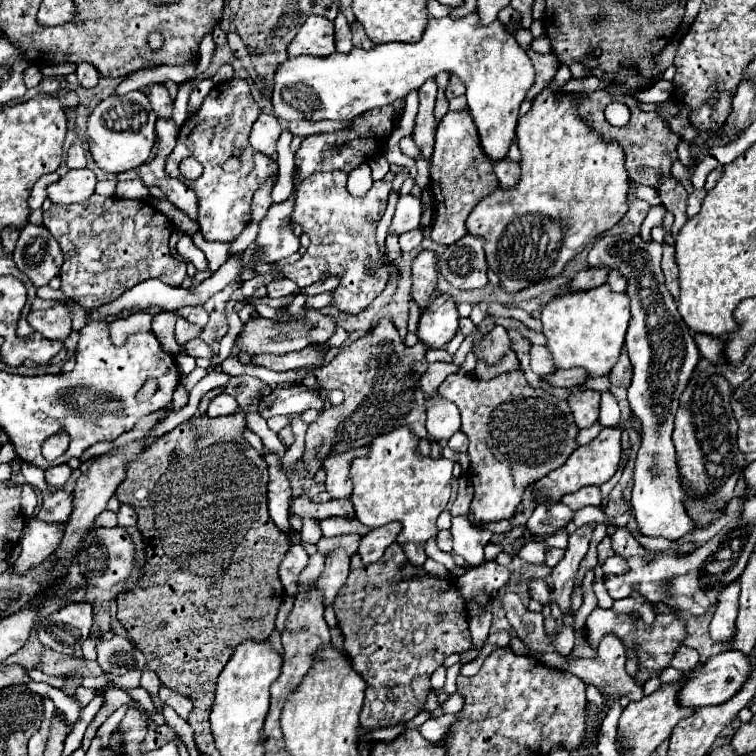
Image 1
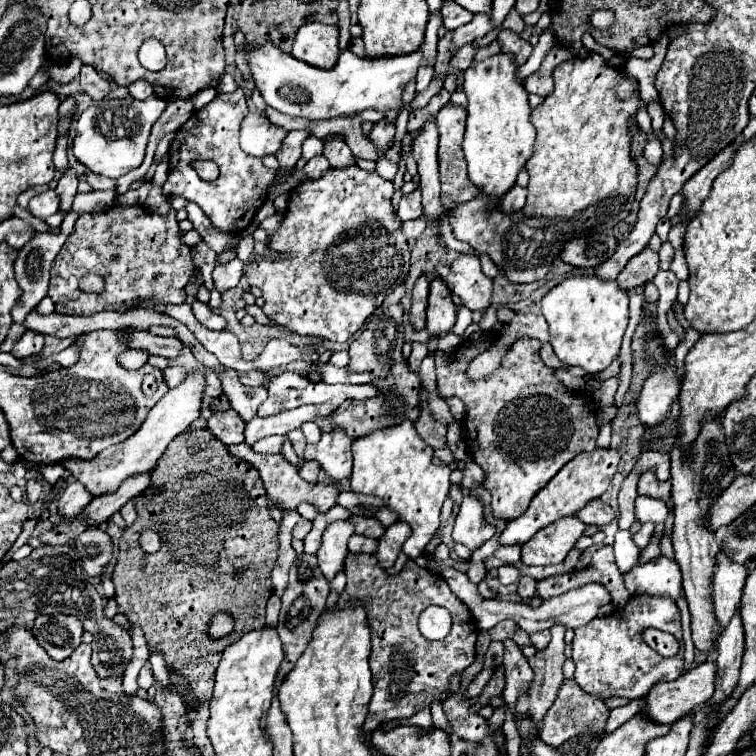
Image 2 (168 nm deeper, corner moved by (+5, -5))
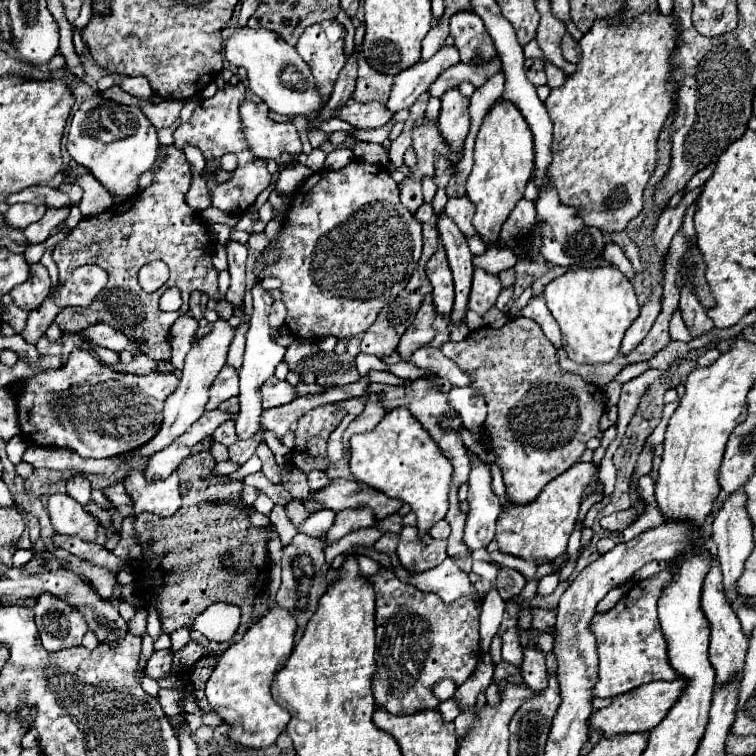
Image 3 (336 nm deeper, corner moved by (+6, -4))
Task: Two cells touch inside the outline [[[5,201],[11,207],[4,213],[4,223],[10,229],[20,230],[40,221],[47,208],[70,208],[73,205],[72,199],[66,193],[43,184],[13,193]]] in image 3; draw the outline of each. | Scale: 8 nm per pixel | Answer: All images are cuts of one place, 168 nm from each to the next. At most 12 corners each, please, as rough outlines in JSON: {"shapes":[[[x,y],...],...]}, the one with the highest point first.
{"shapes":[[[43,184],[13,193],[10,206],[33,203],[53,209],[70,208],[66,193]],[[17,203],[4,213],[10,229],[26,229],[42,219],[47,207]]]}

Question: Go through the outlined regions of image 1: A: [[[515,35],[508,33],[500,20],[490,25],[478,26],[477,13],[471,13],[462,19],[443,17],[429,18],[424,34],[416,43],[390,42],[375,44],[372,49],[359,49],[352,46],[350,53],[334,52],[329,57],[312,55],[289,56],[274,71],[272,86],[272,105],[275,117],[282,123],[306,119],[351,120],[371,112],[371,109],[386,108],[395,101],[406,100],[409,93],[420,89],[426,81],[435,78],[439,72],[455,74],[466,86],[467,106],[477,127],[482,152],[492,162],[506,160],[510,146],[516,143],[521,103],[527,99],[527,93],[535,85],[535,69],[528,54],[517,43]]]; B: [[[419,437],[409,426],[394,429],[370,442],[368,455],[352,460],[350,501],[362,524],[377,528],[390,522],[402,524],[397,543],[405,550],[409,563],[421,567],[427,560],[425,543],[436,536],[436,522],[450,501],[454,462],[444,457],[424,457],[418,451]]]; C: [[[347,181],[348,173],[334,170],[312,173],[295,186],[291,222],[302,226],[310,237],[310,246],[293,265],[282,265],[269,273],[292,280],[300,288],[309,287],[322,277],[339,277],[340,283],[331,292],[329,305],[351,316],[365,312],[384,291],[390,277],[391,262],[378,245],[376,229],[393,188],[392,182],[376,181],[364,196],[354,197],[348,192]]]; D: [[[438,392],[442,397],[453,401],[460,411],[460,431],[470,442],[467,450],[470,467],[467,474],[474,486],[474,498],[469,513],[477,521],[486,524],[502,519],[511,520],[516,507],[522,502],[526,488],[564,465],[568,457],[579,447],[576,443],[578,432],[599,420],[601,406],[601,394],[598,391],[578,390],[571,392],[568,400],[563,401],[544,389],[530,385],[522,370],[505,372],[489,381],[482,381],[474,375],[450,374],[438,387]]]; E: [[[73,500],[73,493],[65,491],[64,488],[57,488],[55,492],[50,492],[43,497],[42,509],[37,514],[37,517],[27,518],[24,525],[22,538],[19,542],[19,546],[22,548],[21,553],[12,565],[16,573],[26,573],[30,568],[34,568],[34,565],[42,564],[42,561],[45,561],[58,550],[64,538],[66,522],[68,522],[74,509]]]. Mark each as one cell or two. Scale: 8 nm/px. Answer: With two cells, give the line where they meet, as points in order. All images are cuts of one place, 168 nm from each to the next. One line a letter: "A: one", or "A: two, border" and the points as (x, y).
A: one
B: one
C: one
D: two, border (568, 400), (573, 421), (580, 429)
E: two, border (36, 518), (47, 522), (65, 523)

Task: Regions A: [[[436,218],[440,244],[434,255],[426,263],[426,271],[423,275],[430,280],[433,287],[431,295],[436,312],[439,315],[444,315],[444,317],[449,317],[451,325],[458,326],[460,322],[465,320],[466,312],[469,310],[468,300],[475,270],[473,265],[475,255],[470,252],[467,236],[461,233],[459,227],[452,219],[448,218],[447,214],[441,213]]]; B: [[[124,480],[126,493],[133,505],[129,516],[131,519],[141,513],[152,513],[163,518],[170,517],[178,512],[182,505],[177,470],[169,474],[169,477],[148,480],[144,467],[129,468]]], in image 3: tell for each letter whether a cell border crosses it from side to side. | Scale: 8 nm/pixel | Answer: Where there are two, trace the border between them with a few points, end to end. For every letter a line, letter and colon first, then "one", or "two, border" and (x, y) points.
A: two, border (440, 242), (446, 254), (454, 287), (454, 300), (449, 316)
B: one

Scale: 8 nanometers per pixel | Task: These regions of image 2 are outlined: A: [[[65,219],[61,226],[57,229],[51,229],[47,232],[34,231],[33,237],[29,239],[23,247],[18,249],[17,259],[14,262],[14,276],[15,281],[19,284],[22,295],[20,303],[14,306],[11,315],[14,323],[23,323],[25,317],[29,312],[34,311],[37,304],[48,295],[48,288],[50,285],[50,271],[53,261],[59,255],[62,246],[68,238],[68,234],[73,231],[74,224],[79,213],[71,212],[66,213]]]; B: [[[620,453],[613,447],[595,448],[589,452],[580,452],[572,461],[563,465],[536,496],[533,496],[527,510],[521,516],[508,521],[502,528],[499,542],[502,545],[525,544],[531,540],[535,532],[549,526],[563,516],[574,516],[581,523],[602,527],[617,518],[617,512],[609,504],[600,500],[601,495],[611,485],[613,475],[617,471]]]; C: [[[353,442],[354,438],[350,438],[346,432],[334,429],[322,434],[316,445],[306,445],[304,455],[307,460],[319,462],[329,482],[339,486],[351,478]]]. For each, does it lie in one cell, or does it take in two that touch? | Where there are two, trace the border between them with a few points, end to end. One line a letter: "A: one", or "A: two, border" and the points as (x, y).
A: one
B: two, border (599, 498), (596, 497), (589, 500), (574, 515)
C: one

